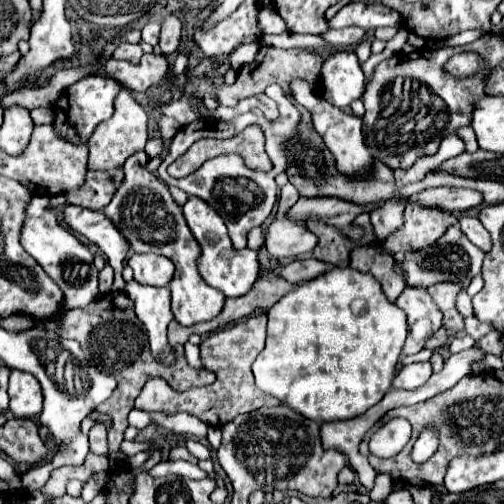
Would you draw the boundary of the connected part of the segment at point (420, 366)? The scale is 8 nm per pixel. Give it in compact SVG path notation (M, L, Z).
M413 363L403 367L395 379L393 379L393 389L417 389L421 387L429 377L431 377L431 363Z

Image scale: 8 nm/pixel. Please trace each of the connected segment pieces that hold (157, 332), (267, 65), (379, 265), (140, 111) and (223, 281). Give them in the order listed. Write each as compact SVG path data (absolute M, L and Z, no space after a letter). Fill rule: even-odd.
M137 281L126 284L125 291L135 305L135 313L139 321L149 329L149 347L151 355L159 357L157 361L173 365L175 351L167 339L167 325L173 319L171 313L171 293L169 289L159 287L145 287Z
M263 45L255 57L255 63L259 63L255 69L251 71L239 71L237 81L233 85L221 85L217 99L221 105L225 107L235 107L239 99L245 97L253 97L263 93L271 83L279 83L281 87L289 87L289 81L293 79L301 79L301 77L319 77L321 75L321 65L323 59L321 55L307 51L307 49L275 49L275 47L267 47Z
M359 245L351 251L351 267L363 273L371 273L383 287L389 301L395 303L395 299L401 295L403 281L393 273L393 257L379 251L373 245Z
M121 89L115 97L115 113L109 121L97 125L97 133L89 139L89 169L105 169L113 173L115 185L121 183L123 177L123 163L129 155L143 149L147 143L147 113L145 109L133 99L129 89Z
M189 197L187 203L183 205L183 213L185 213L185 221L187 221L193 237L197 239L197 243L201 247L201 257L197 259L197 267L199 267L201 277L209 285L215 285L219 291L223 291L225 297L239 297L239 295L249 293L249 289L253 287L255 279L259 277L257 251L247 247L242 251L235 249L231 245L229 235L227 235L225 223L215 213L215 209L209 207L205 201L201 201L197 197Z

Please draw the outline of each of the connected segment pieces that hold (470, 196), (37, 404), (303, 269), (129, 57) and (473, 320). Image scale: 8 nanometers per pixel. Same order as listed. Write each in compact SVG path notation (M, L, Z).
M437 187L425 189L417 195L405 199L405 203L419 203L423 207L437 207L445 209L447 213L463 213L483 203L479 191L473 189L457 189L457 187Z
M11 371L9 375L9 411L13 417L35 419L43 407L39 381L25 371Z
M303 259L303 263L291 263L291 269L279 269L279 277L289 283L309 281L327 271L327 265L317 259Z
M131 43L119 45L113 53L115 59L123 59L123 61L129 61L129 63L135 63L135 65L141 61L141 55L143 55L141 45L131 45Z
M469 317L469 319L465 321L465 333L471 335L475 341L479 341L483 335L487 335L487 333L493 331L493 329L495 329L493 325L483 323L483 321L479 321L477 317Z

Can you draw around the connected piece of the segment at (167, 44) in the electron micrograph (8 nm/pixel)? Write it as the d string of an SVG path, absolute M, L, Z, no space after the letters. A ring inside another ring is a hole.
M171 15L163 21L161 25L161 37L159 37L159 47L163 51L163 55L171 55L177 51L177 45L179 45L179 39L181 39L181 21L179 17Z

